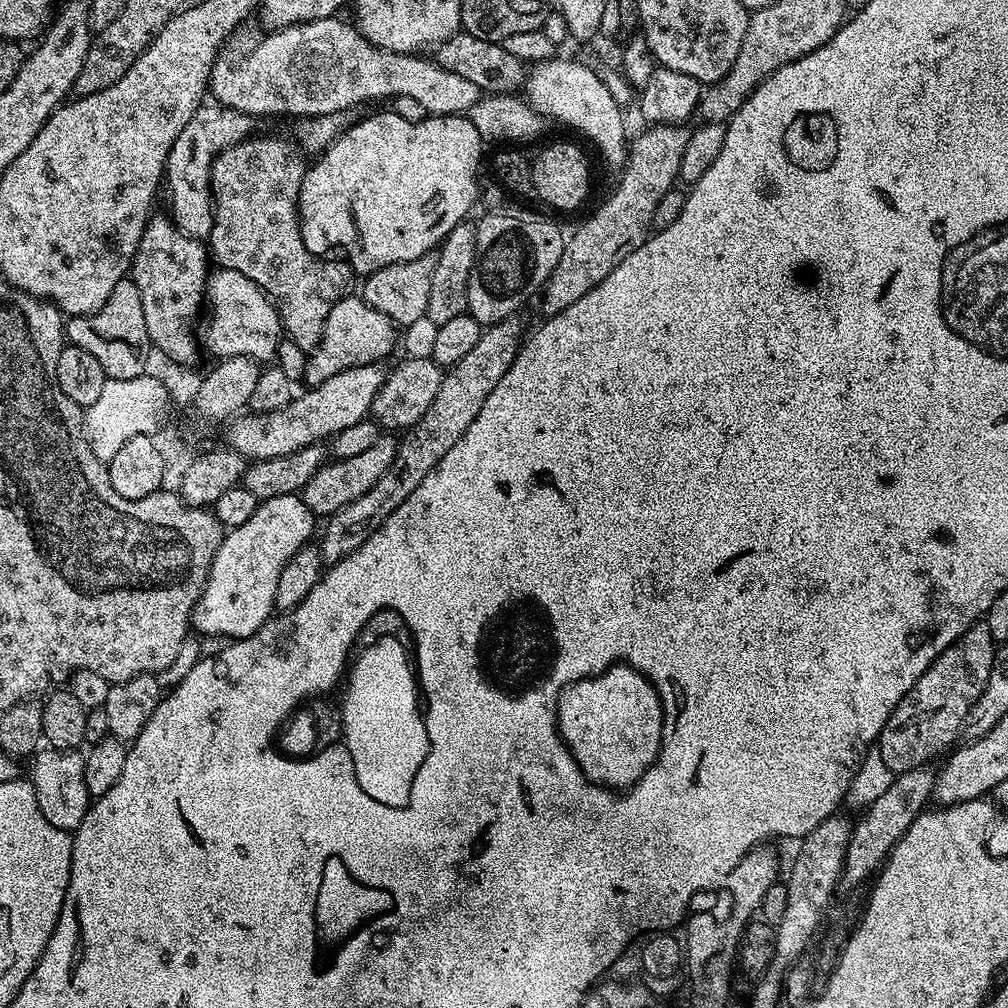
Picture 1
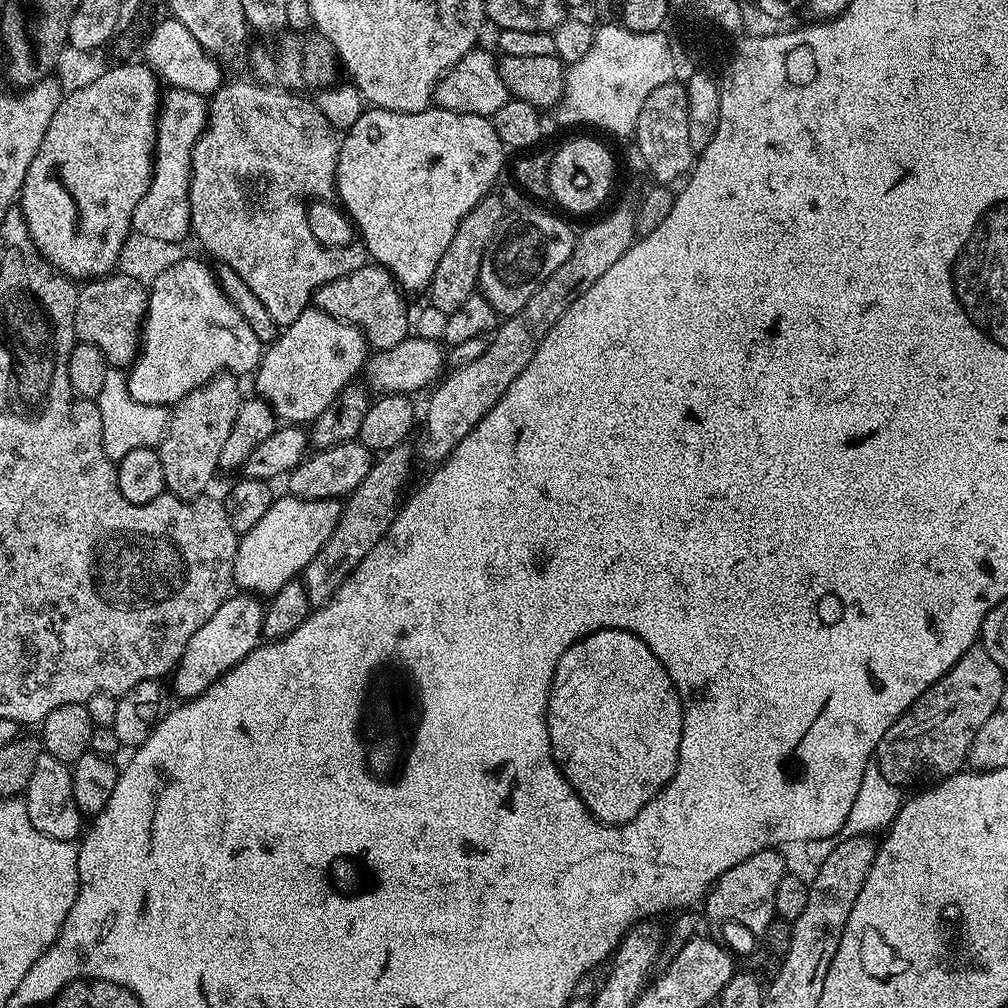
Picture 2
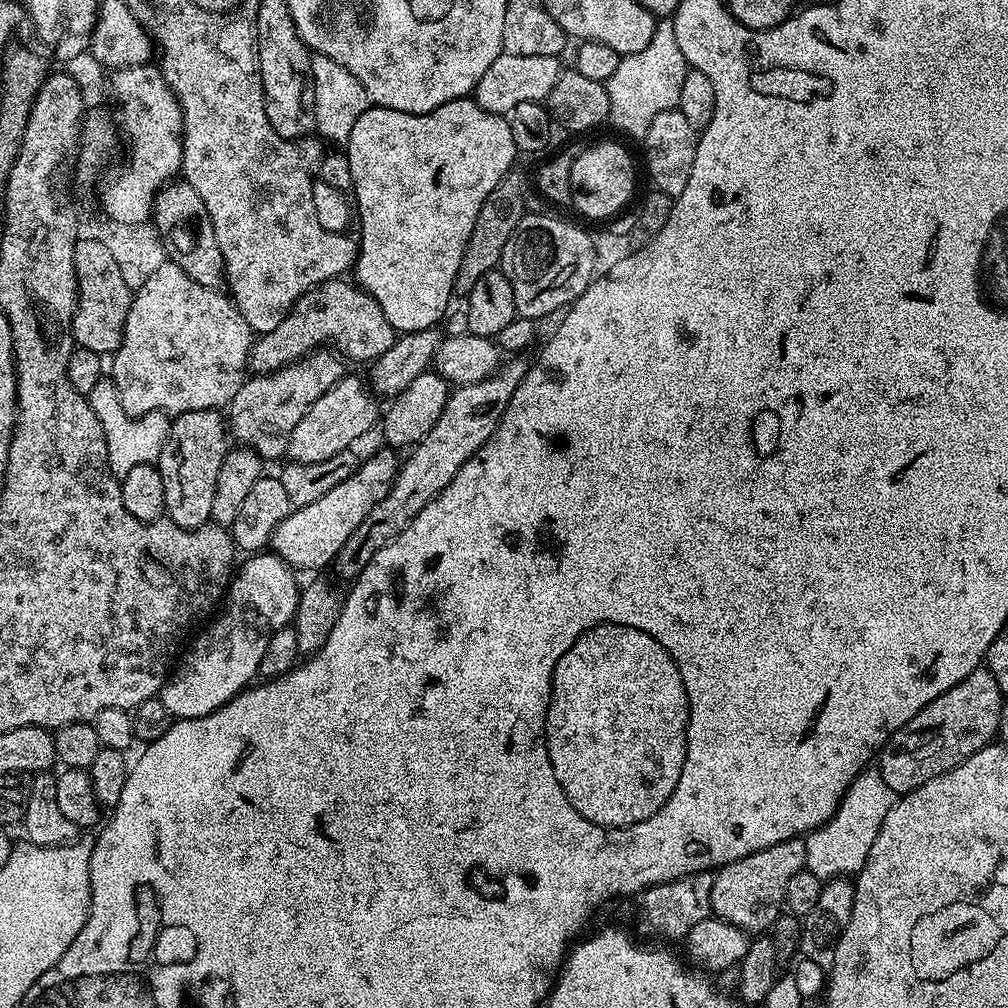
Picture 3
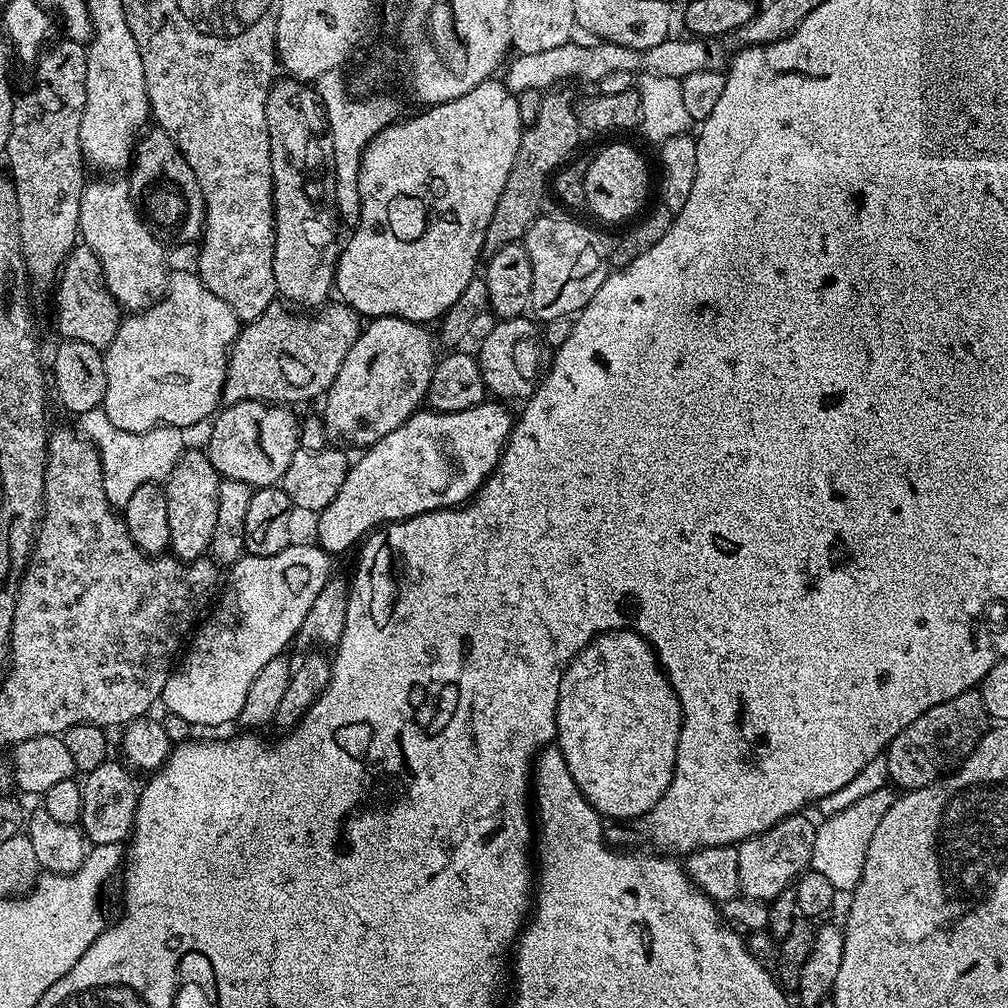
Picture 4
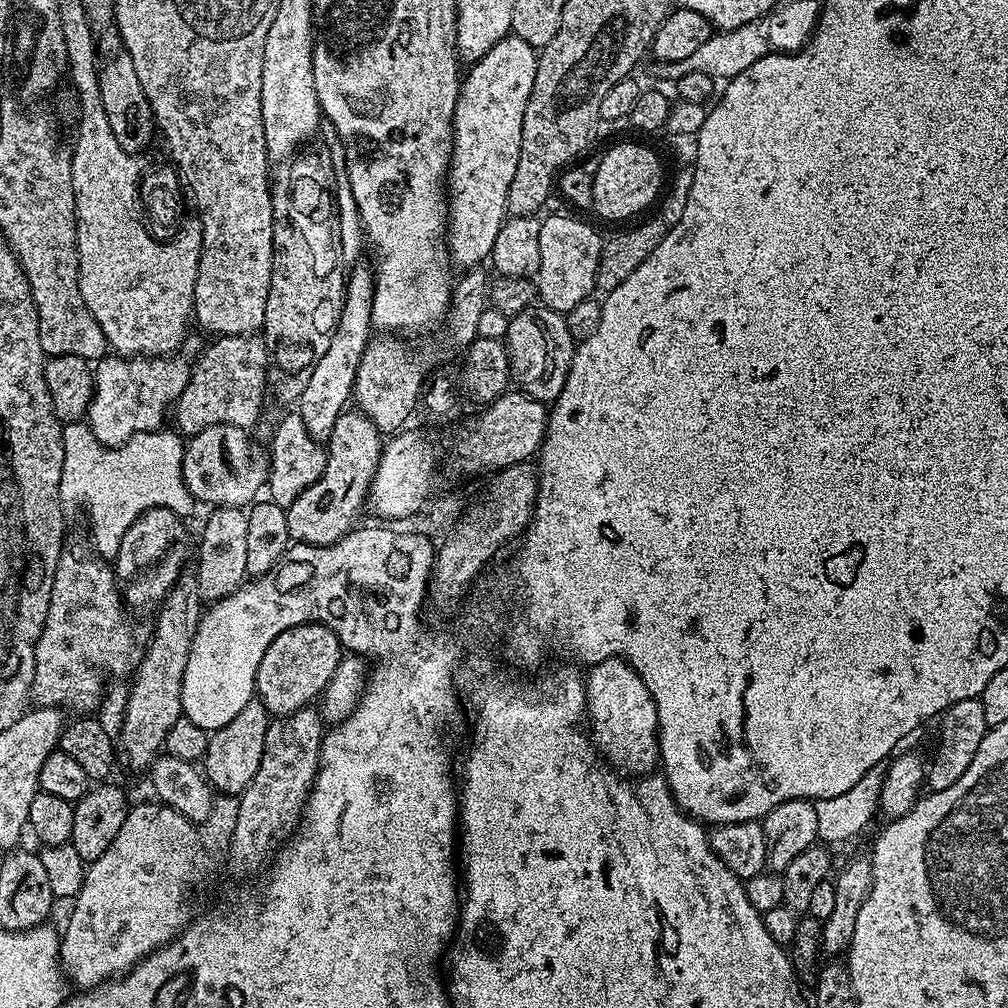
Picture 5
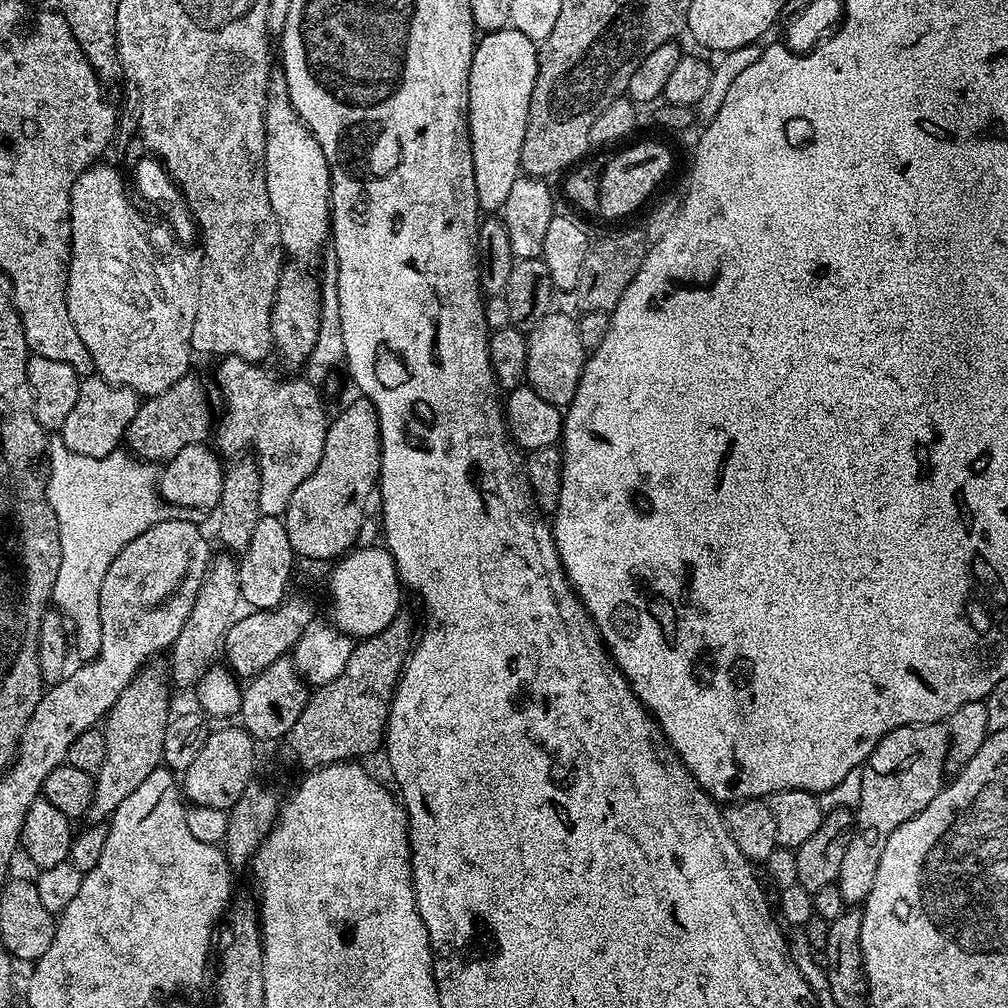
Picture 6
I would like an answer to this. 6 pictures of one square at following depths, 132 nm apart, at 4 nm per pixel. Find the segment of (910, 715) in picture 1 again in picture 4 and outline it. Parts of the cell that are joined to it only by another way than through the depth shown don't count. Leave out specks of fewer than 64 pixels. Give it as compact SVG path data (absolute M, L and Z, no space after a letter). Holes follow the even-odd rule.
M979 691L963 692L914 718L902 734L889 743L886 757L889 764L889 781L897 789L924 788L953 771L976 748L976 743L990 727L990 717L982 704Z

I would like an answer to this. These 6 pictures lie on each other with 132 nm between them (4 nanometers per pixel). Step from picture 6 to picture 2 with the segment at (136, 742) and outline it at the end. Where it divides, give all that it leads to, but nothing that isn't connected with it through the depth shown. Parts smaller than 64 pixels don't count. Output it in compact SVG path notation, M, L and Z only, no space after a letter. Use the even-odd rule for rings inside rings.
M232 374L218 375L171 405L168 429L158 451L162 458L164 487L179 500L197 500L205 495L212 484L212 475L220 468L222 446L226 446L226 438L230 438L242 399L236 380L239 379Z

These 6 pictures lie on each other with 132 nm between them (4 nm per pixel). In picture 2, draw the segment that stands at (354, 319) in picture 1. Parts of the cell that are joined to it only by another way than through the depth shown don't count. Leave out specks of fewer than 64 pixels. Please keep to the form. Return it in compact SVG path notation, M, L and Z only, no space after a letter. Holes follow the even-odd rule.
M309 306L304 309L296 321L287 325L277 335L276 341L271 346L263 349L260 357L260 365L256 367L254 379L256 379L255 395L259 399L267 400L273 412L281 421L292 426L304 426L318 418L330 402L336 400L336 396L346 385L353 383L361 375L362 369L370 355L370 345L364 339L363 332L345 320L334 318L326 314L322 309Z

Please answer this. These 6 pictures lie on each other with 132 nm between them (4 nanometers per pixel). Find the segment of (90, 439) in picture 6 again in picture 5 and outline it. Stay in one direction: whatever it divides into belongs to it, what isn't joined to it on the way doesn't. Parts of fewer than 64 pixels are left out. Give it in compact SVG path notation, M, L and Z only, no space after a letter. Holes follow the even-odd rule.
M119 354L105 355L104 359L95 361L94 387L92 401L86 413L86 423L94 434L94 438L105 448L114 448L117 444L125 444L131 436L140 432L155 432L161 427L164 415L169 415L176 399L186 390L189 361L184 361L180 354L169 354L159 358L133 356L131 358Z

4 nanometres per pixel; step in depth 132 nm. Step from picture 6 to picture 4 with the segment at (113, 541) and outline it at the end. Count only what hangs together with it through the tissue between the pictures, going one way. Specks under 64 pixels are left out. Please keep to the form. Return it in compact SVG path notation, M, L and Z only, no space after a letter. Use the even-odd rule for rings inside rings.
M103 407L79 413L78 420L79 431L87 436L100 452L106 498L117 510L124 509L126 502L130 502L130 497L134 495L134 490L138 490L138 486L167 480L170 470L174 470L178 458L186 450L185 433L179 428L161 426L152 428L149 432L118 430L118 426L114 426L114 422L106 418Z

